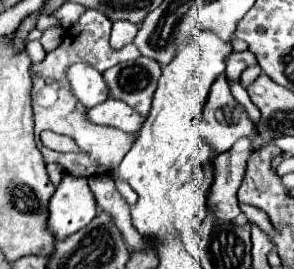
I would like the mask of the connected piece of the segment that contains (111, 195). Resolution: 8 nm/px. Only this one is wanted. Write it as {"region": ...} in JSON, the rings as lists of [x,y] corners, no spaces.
{"region":[[[107,174],[91,176],[89,188],[93,190],[97,198],[97,206],[112,217],[113,223],[121,231],[128,248],[131,250],[145,248],[142,236],[133,227],[130,206],[127,206],[127,202],[123,202],[123,196],[117,192],[111,176]]]}

